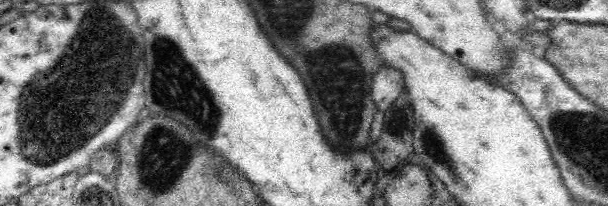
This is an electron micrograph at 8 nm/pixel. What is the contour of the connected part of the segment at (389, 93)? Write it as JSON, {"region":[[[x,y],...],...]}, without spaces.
{"region":[[[382,64],[381,70],[374,76],[374,84],[372,84],[372,96],[374,96],[377,110],[387,112],[396,98],[404,92],[404,87],[402,73]]]}

